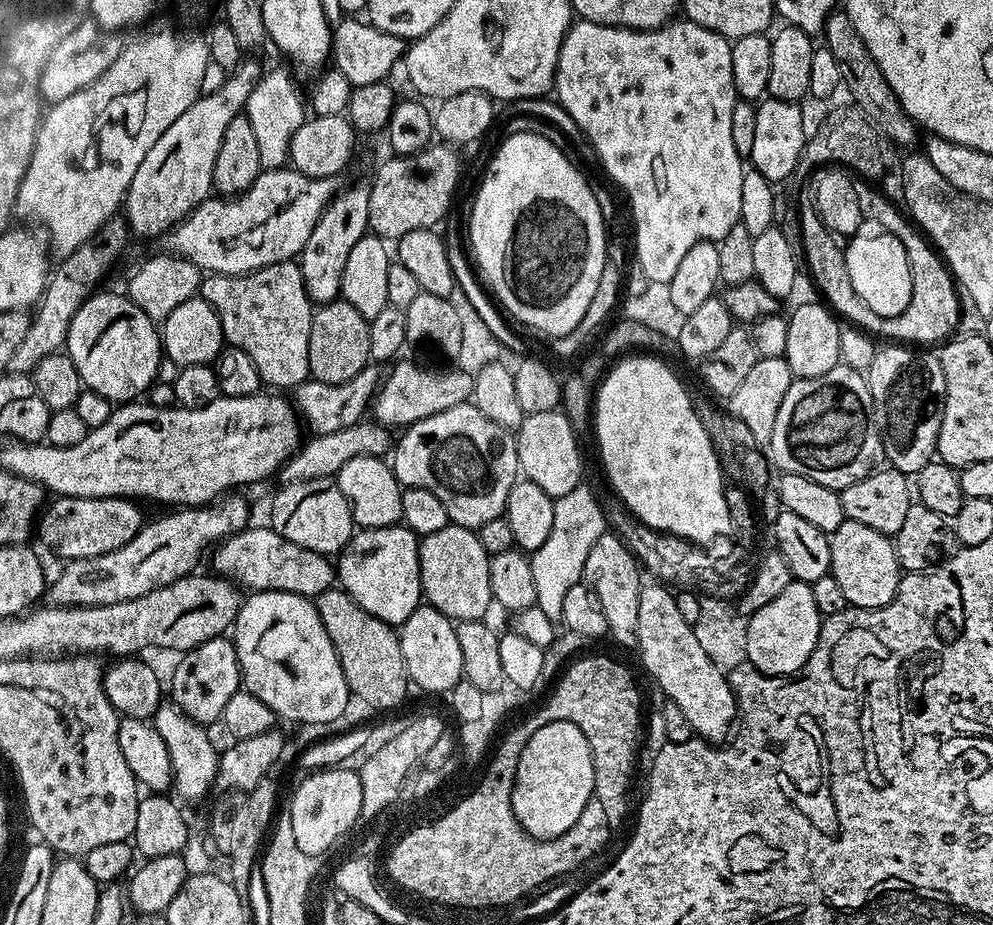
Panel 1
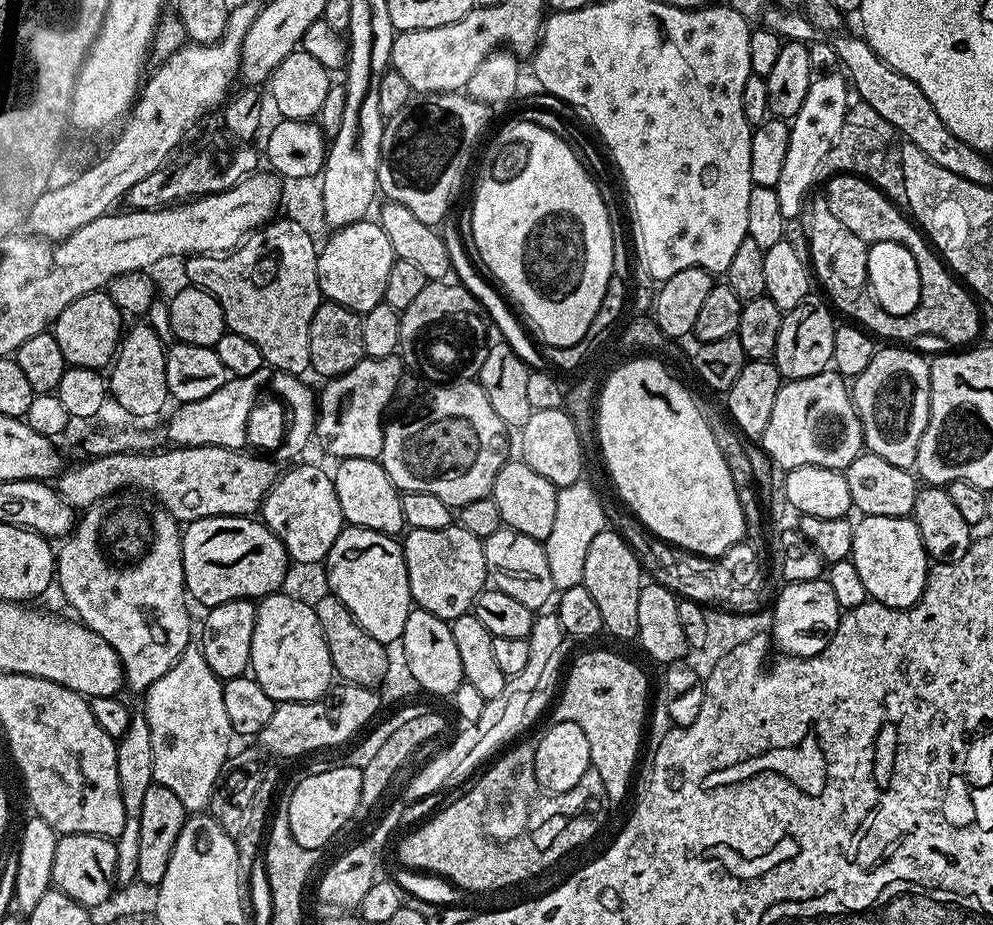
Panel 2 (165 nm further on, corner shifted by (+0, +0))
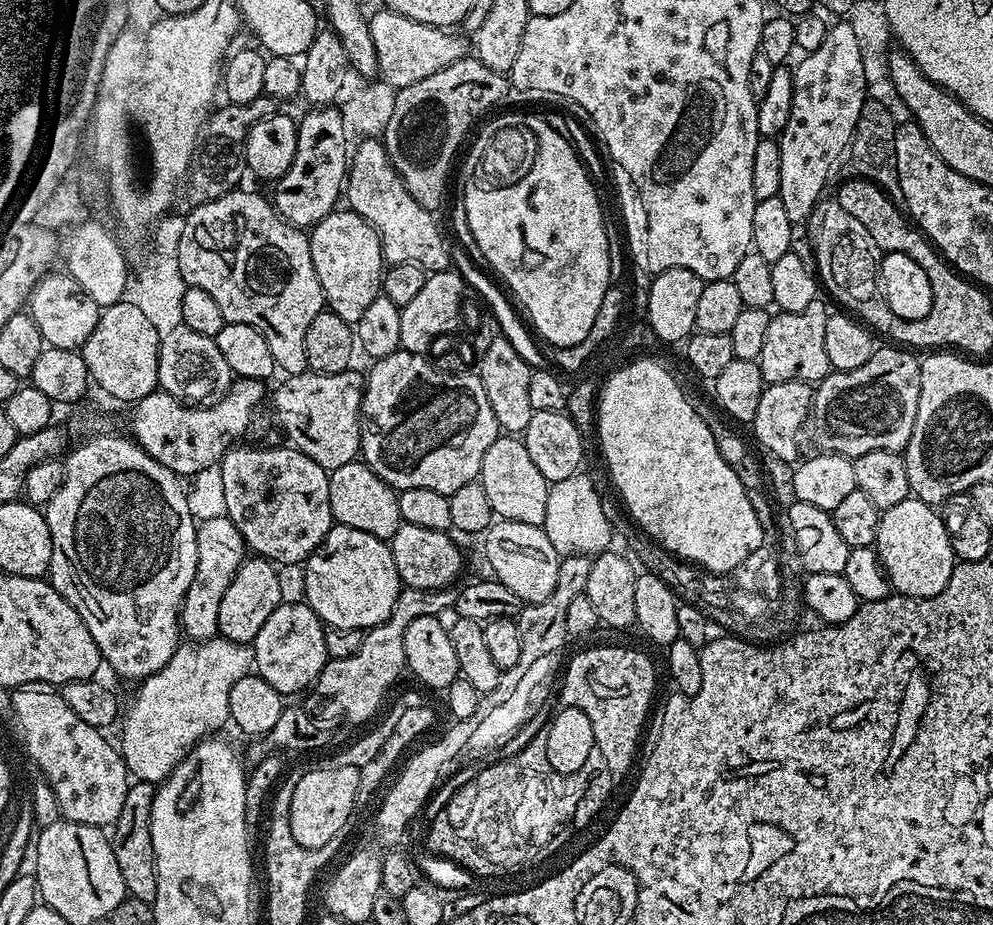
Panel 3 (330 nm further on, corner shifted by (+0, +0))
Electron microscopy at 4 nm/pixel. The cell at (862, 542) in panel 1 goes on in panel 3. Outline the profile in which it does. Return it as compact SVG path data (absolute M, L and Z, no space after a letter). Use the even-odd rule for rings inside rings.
M909 498L898 502L898 506L883 509L874 547L893 589L899 595L915 600L942 596L946 590L946 582L952 580L952 574L958 568L950 534L946 534L944 519L925 500Z

